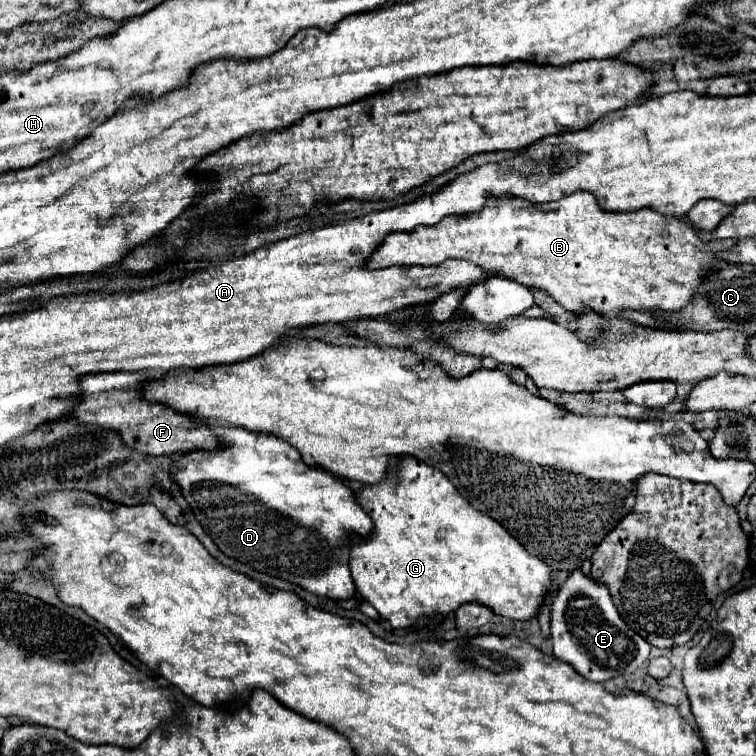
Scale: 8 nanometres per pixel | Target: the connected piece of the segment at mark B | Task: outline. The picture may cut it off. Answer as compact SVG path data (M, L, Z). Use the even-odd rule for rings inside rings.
M580 191L560 201L534 205L522 197L492 197L486 199L484 209L470 215L448 215L436 225L418 225L410 233L396 231L384 237L382 245L370 255L370 267L412 267L412 265L440 265L446 259L464 259L492 275L518 281L528 289L546 291L566 311L582 313L584 307L616 317L622 309L634 311L680 311L696 293L702 275L712 267L712 253L732 247L732 239L702 241L696 229L682 219L662 217L650 209L634 213L604 211L596 197Z

